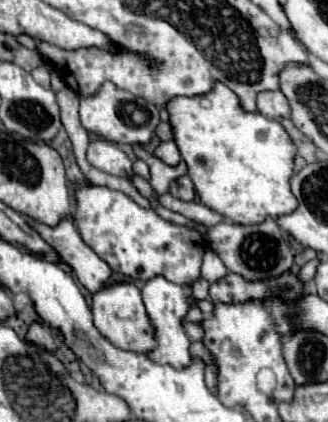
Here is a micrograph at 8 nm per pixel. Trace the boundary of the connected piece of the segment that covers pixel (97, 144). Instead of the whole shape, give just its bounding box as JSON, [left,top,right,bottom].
[87,140,135,180]

